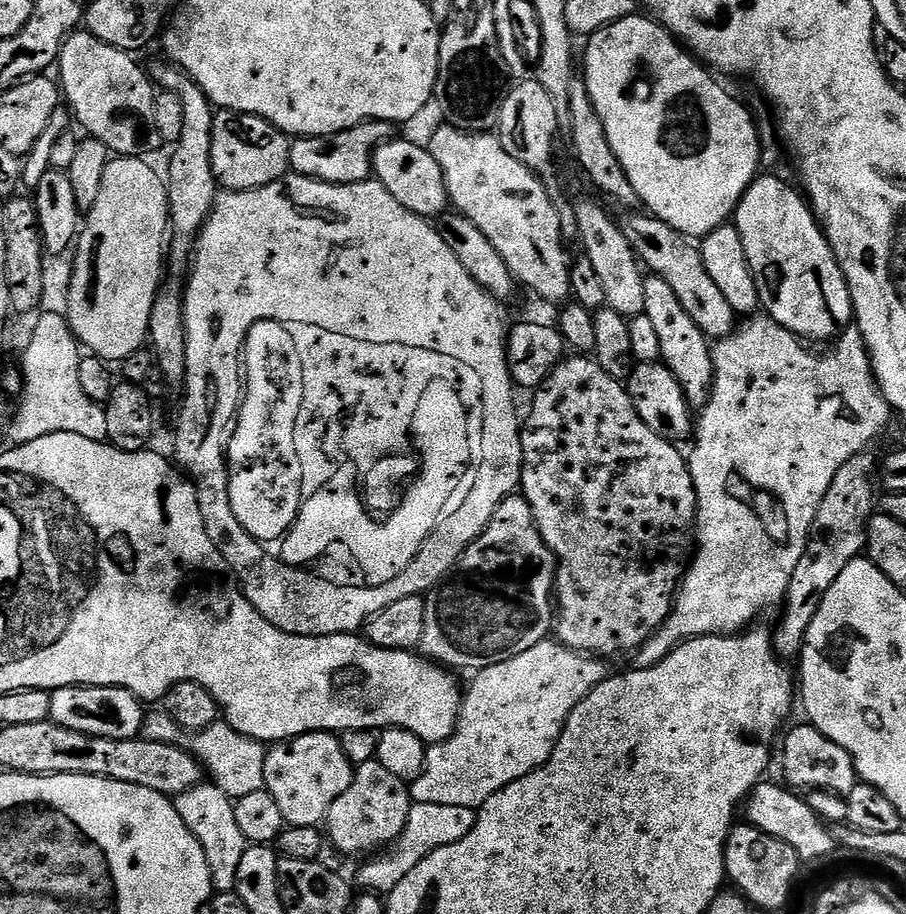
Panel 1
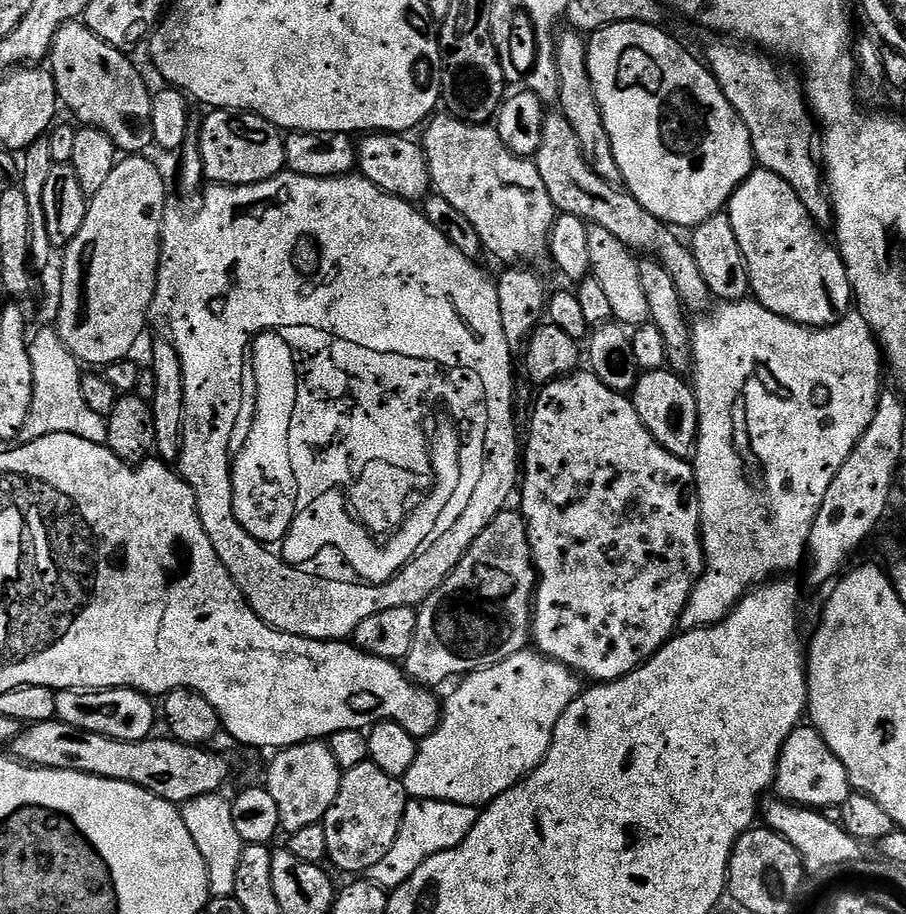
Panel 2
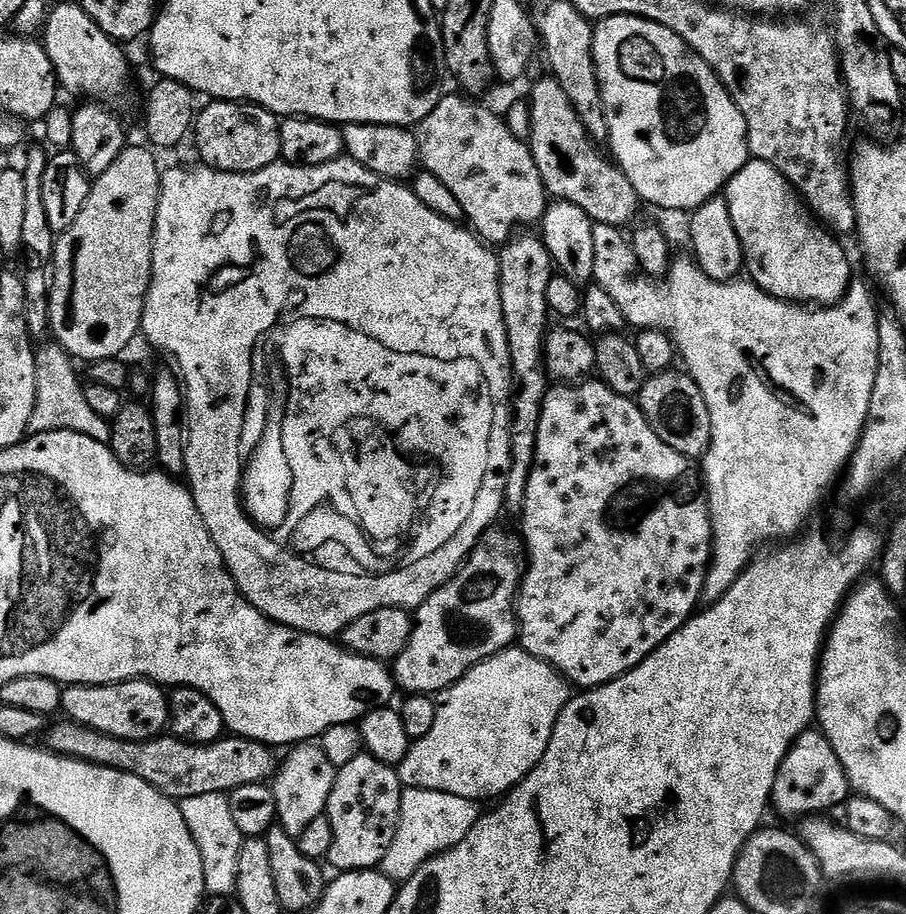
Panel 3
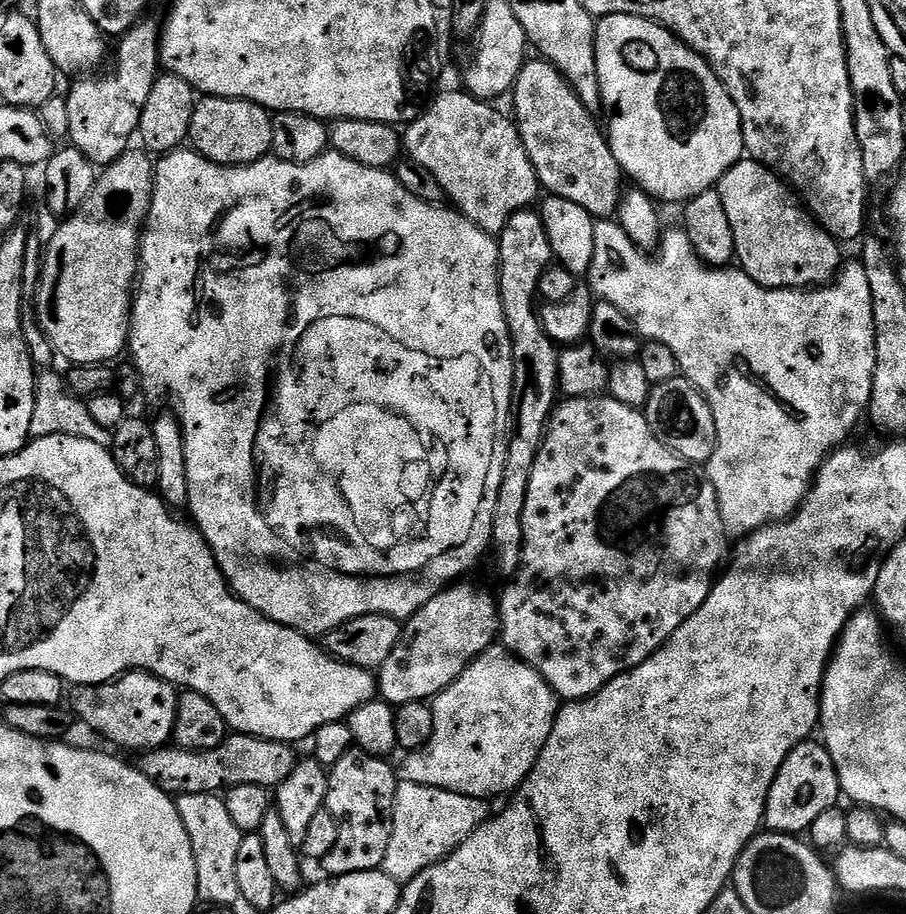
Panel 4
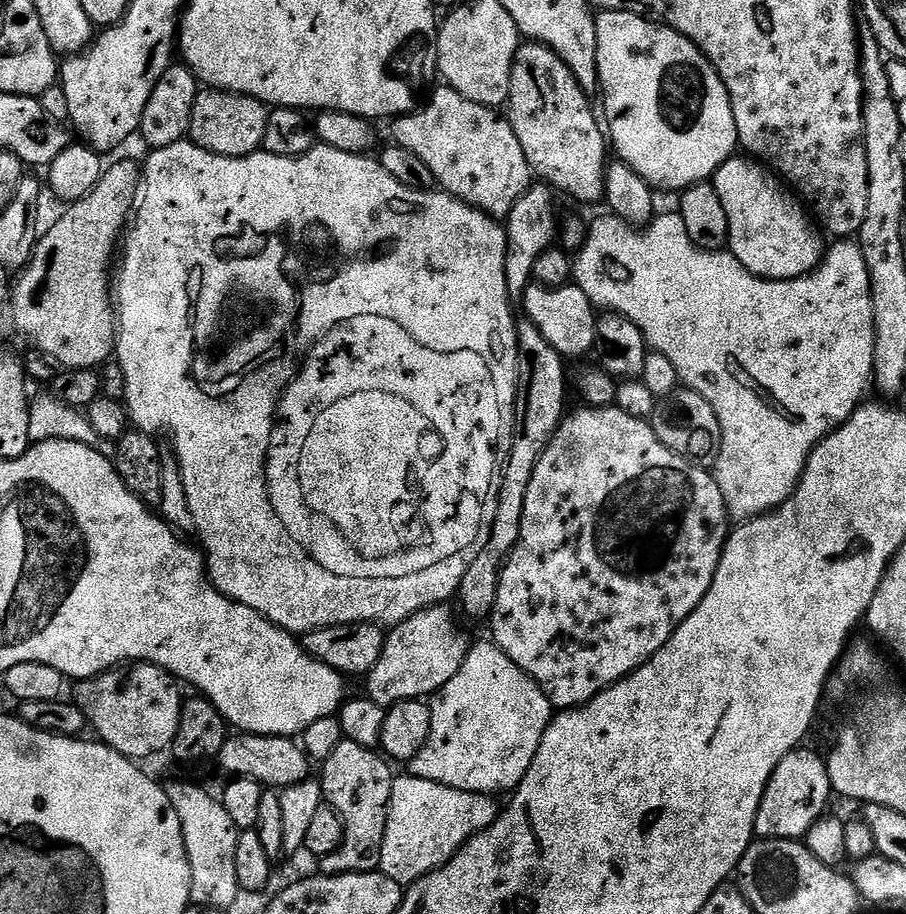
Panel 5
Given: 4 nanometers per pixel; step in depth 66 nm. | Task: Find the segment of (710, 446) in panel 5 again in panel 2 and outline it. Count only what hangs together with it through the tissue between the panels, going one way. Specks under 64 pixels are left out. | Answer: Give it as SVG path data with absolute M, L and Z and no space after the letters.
M667 367L659 368L653 372L641 372L636 384L630 391L630 399L638 418L650 430L650 434L658 441L667 452L673 452L675 456L687 457L696 447L696 439L700 437L700 411L696 401L696 390L691 383L683 380L681 373L669 370Z

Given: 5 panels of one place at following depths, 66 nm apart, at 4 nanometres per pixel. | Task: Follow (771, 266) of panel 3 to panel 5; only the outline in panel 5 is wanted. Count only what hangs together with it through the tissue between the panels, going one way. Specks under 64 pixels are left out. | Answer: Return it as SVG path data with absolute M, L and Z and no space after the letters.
M752 158L743 159L727 160L714 177L718 198L722 198L722 207L726 209L727 251L750 274L763 280L797 280L799 276L809 276L824 258L825 237L812 229L805 205L765 165Z

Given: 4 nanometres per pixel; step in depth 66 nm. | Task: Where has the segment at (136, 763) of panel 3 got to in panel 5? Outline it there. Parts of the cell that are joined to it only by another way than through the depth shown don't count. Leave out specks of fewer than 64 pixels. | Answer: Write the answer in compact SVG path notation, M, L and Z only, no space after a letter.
M232 734L222 746L218 757L220 768L232 778L253 780L268 790L283 790L309 779L314 772L313 761L304 752L303 743L290 736L254 736Z

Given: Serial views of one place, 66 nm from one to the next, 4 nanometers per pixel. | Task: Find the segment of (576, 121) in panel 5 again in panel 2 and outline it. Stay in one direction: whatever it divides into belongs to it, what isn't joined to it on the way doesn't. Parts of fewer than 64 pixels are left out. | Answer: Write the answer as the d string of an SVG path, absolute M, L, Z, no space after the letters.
M545 115L542 142L534 157L534 163L538 174L542 174L542 182L546 182L546 190L550 194L552 203L561 213L580 216L591 225L598 224L610 230L610 234L617 236L623 244L637 253L648 251L644 253L654 254L655 259L666 266L670 278L674 278L674 286L678 286L678 294L685 305L697 304L700 308L706 307L705 309L709 307L708 300L711 301L713 295L706 286L706 278L702 278L694 262L691 247L685 241L683 244L669 225L654 218L650 210L643 208L632 197L631 192L617 186L611 180L602 179L588 165L588 159L580 149L574 129L564 115Z

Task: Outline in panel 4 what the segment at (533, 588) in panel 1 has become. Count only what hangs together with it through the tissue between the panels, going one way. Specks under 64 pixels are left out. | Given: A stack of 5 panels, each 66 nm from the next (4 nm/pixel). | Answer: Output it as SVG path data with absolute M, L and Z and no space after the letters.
M453 583L408 617L400 629L400 641L394 646L394 652L390 658L386 658L386 662L382 662L378 670L379 699L393 706L431 701L438 693L445 692L460 677L462 670L470 666L470 662L497 643L500 635L497 597L491 596L484 588L464 583Z

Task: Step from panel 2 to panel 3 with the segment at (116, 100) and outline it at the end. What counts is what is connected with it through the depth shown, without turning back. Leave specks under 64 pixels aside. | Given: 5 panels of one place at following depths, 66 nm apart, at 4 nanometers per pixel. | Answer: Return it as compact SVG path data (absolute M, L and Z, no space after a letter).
M57 3L42 29L42 43L56 72L59 87L92 102L116 100L128 88L128 60L119 43L111 40L87 16L83 7Z

